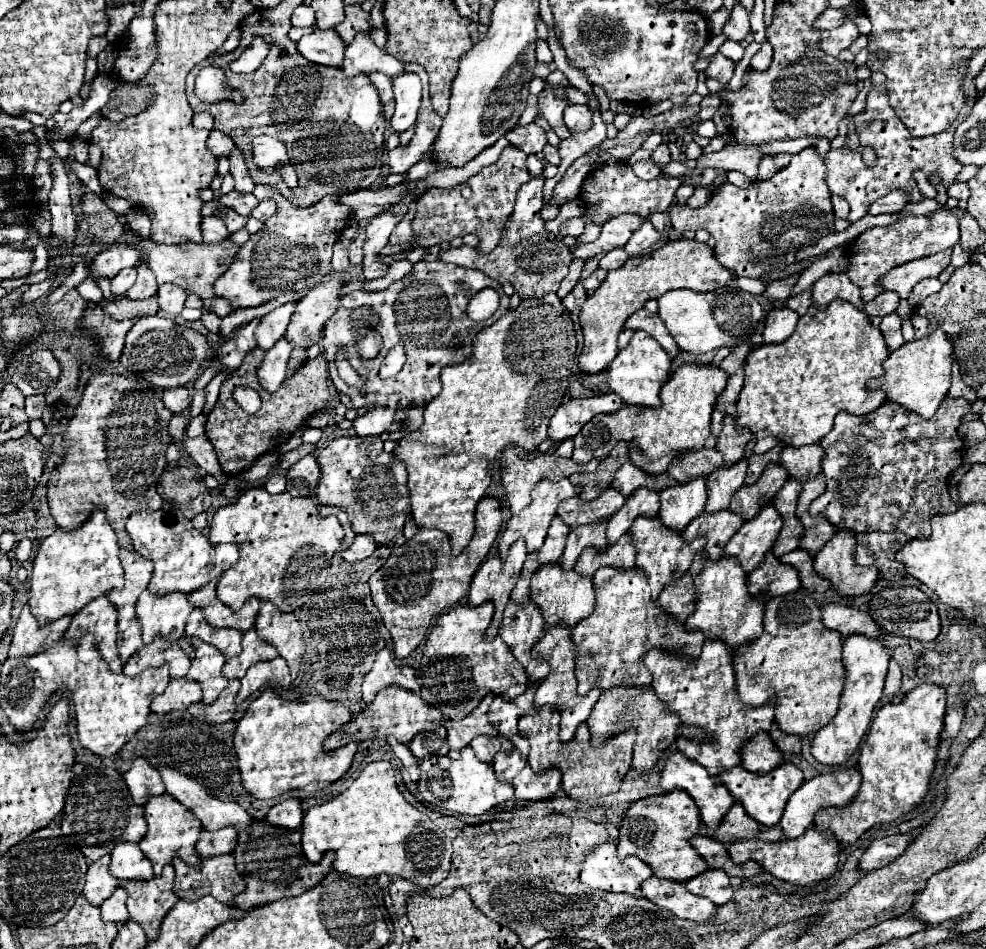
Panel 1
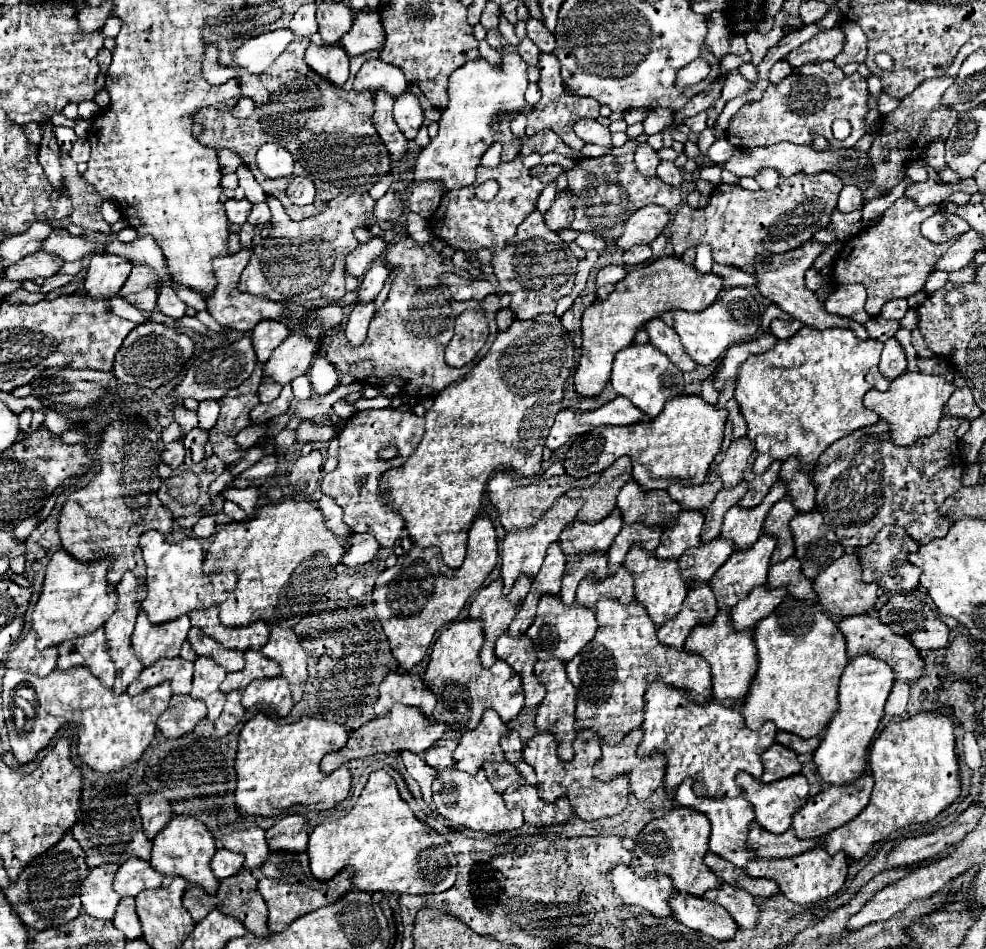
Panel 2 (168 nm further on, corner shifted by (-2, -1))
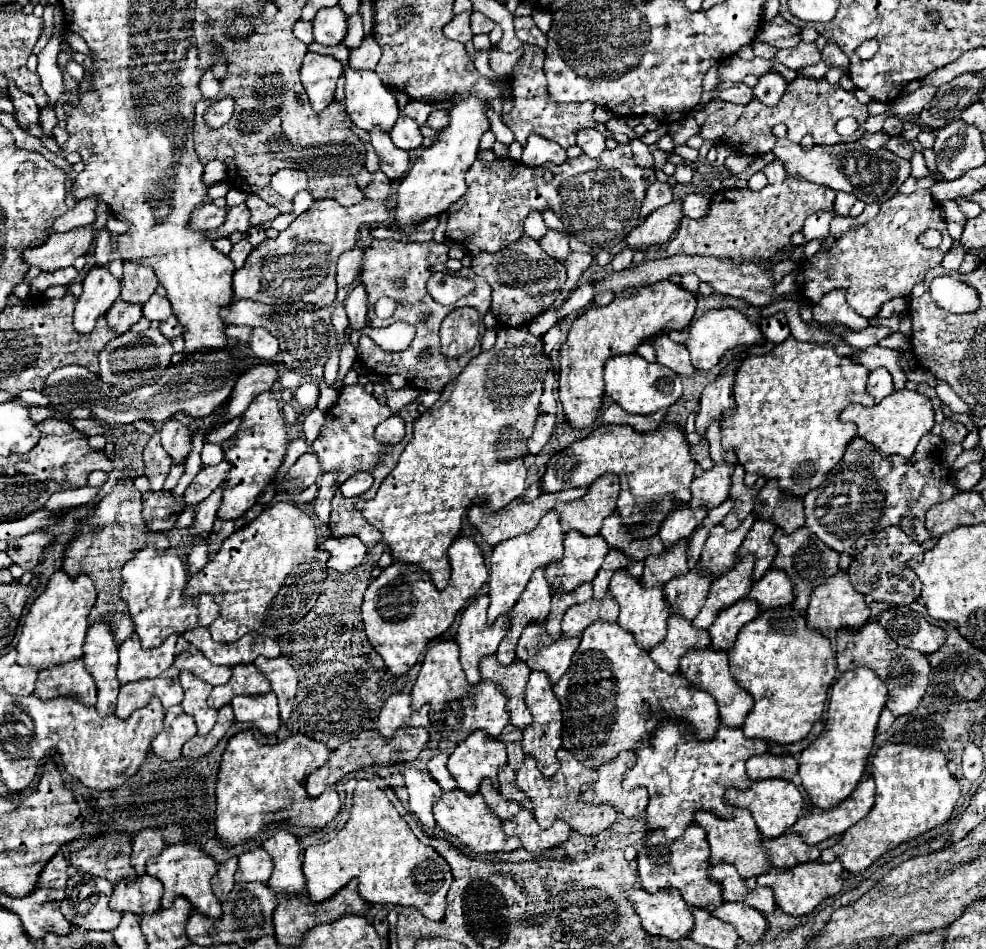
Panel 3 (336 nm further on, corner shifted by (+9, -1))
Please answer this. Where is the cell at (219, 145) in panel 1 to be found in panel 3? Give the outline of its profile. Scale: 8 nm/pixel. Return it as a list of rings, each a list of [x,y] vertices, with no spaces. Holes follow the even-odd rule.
[[[218,159],[206,163],[206,167],[204,167],[204,183],[214,185],[216,181],[220,181],[224,177],[226,177],[226,165],[224,163],[220,163]]]

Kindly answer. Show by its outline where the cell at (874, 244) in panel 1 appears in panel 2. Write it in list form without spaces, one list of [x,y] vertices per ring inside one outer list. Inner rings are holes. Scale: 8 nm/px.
[[[901,197],[897,199],[879,221],[875,221],[871,227],[863,229],[859,235],[845,241],[839,259],[833,263],[833,285],[849,285],[849,283],[861,283],[867,289],[867,303],[865,311],[875,317],[881,313],[881,307],[891,299],[907,299],[909,295],[915,295],[923,291],[929,275],[935,269],[935,263],[941,255],[947,253],[947,249],[937,249],[937,243],[931,243],[921,235],[921,223],[929,215],[933,215],[937,205],[929,207],[917,207],[911,199]]]

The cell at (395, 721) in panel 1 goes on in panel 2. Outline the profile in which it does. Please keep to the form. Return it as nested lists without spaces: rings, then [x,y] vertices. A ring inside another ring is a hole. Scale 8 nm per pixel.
[[[397,703],[387,717],[375,717],[373,721],[365,723],[361,729],[353,731],[349,735],[347,745],[341,751],[337,751],[333,755],[325,755],[323,761],[321,761],[321,771],[331,773],[337,767],[341,767],[343,763],[349,763],[353,759],[363,759],[363,757],[369,757],[369,755],[375,755],[375,753],[399,753],[403,749],[413,751],[413,753],[423,753],[429,747],[433,747],[433,743],[437,739],[441,739],[443,733],[445,731],[437,729],[435,723],[427,721],[419,709]]]

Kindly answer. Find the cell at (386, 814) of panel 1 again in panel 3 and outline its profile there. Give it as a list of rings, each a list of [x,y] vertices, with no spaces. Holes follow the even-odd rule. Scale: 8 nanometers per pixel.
[[[360,781],[356,787],[350,819],[338,835],[326,843],[310,845],[304,851],[302,869],[308,897],[312,901],[328,899],[328,895],[340,891],[340,887],[344,887],[344,883],[352,877],[358,877],[358,893],[366,897],[368,903],[414,905],[428,919],[442,919],[446,909],[446,893],[452,883],[448,863],[432,847],[420,843],[386,793],[378,787],[370,789],[368,783],[370,781]]]

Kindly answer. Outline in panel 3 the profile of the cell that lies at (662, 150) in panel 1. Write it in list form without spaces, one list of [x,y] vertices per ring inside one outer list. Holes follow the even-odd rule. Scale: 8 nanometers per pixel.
[[[654,181],[648,187],[646,201],[642,203],[640,219],[644,219],[644,215],[650,215],[654,209],[658,209],[662,205],[668,205],[672,201],[674,201],[674,197],[672,197],[672,185],[670,183],[662,183],[662,181]]]

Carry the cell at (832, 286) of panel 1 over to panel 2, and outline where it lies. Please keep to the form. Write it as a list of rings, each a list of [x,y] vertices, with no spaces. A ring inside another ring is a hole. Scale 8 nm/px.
[[[843,285],[835,289],[835,293],[829,293],[825,299],[825,309],[829,313],[849,317],[857,323],[865,323],[869,315],[865,313],[865,287],[863,285]]]

